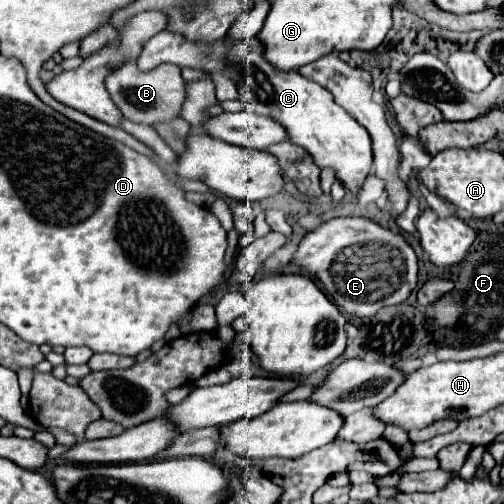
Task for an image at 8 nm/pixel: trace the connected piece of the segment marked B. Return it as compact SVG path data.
M133 61L125 63L115 73L111 73L105 85L107 85L107 91L111 93L113 103L121 109L125 119L133 123L149 125L149 127L153 127L155 123L171 121L173 117L179 117L181 105L185 101L185 87L187 87L185 79L181 77L181 69L177 69L177 65L159 65L157 69L143 73L137 69Z

